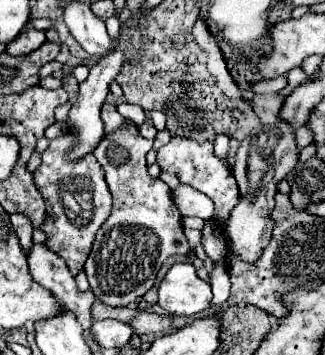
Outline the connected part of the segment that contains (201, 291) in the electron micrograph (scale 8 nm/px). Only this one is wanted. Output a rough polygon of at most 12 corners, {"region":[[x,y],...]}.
{"region":[[176,263],[158,287],[172,315],[210,307],[210,283]]}

